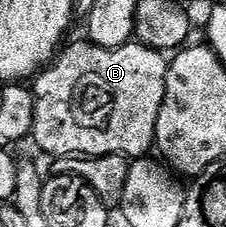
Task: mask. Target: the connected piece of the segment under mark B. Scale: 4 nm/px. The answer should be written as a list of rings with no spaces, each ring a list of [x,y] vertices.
[[[88,42],[71,44],[32,81],[35,114],[31,140],[49,158],[144,157],[145,151],[154,147],[159,106],[165,97],[169,73],[166,53],[138,42],[118,48],[100,48]]]

